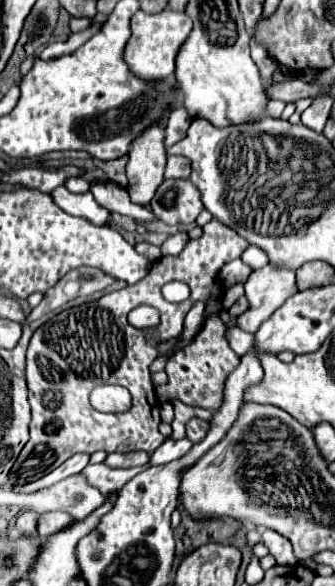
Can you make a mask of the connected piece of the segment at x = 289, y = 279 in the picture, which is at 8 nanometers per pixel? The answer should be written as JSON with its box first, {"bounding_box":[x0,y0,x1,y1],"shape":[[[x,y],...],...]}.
{"bounding_box":[237,266,295,334],"shape":[[[269,266],[255,270],[245,282],[249,308],[241,316],[237,316],[237,328],[253,334],[259,324],[295,292],[295,272],[277,272]]]}

